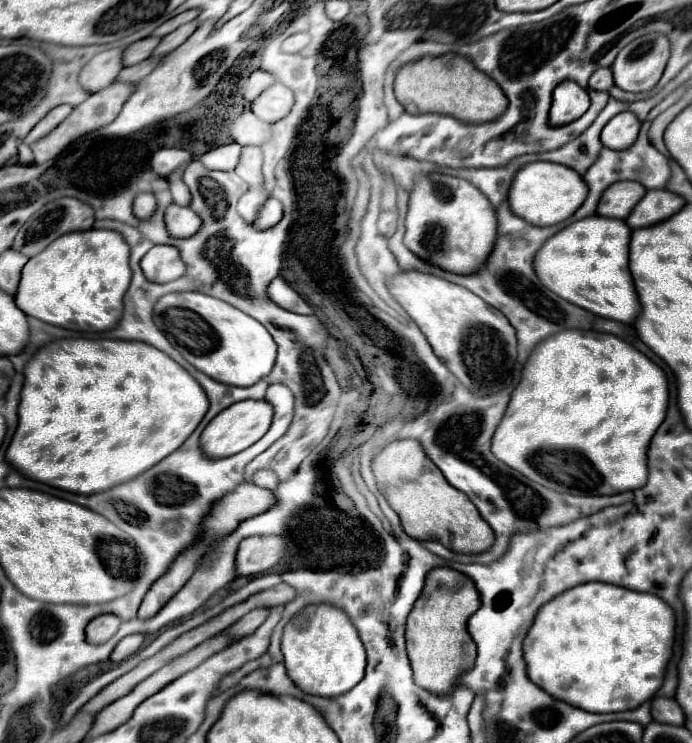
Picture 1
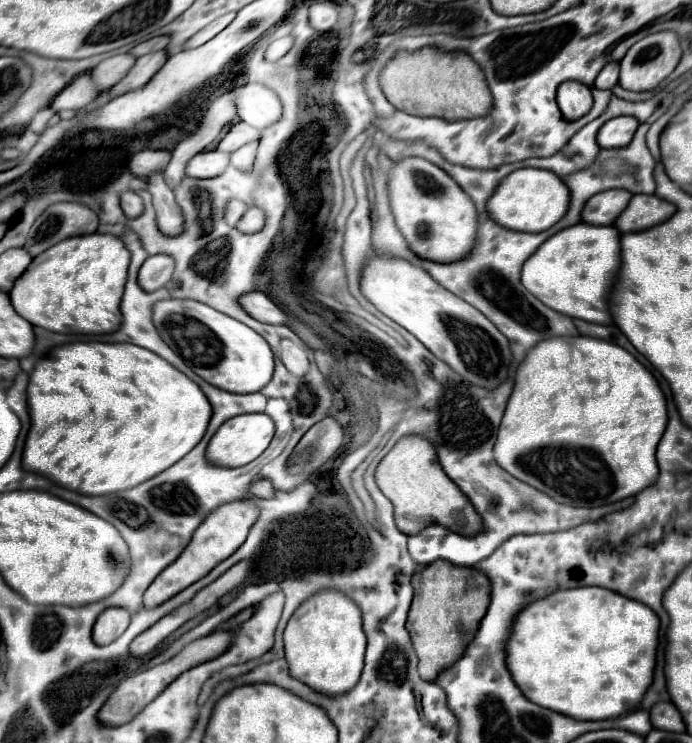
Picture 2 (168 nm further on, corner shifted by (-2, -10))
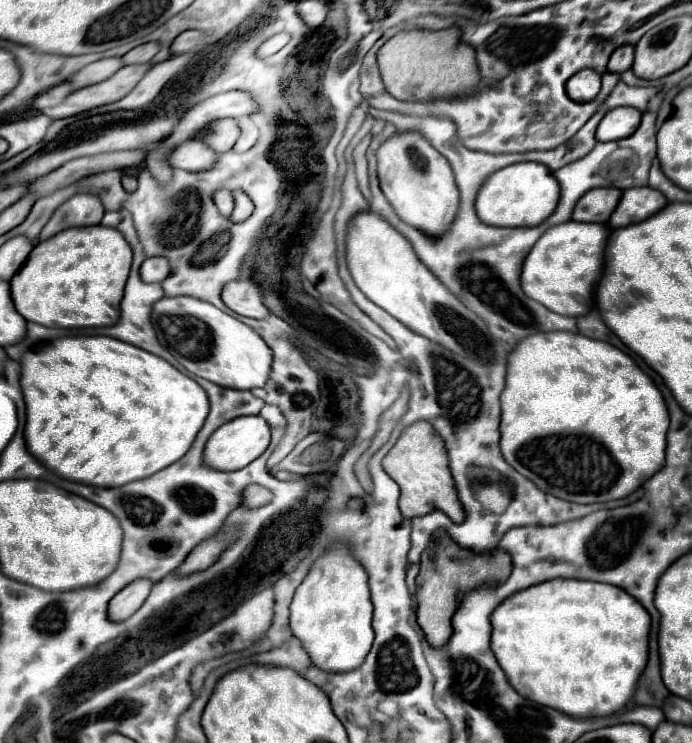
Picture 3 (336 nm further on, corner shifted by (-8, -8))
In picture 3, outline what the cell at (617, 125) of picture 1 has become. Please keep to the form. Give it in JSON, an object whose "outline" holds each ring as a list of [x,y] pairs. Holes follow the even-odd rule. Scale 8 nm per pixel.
{"outline":[[[617,107],[605,115],[597,127],[597,141],[619,141],[637,131],[641,121],[641,111],[633,107]]]}

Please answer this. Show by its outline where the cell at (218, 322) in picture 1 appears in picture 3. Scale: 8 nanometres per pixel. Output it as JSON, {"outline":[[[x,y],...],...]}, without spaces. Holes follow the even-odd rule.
{"outline":[[[163,297],[161,301],[157,301],[153,305],[151,321],[157,331],[159,341],[175,355],[175,359],[189,373],[193,373],[197,377],[203,377],[207,381],[213,381],[213,383],[217,383],[221,387],[229,387],[229,389],[255,389],[255,387],[263,387],[265,381],[269,379],[271,365],[273,365],[273,351],[269,351],[265,341],[261,341],[261,335],[255,329],[251,329],[249,325],[223,313],[221,309],[217,309],[215,305],[211,305],[207,301],[193,299],[193,297]]]}

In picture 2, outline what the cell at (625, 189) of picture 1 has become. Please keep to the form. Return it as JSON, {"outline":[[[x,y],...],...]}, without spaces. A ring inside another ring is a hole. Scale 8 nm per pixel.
{"outline":[[[625,189],[601,191],[585,203],[581,211],[581,219],[591,225],[613,225],[613,221],[627,207],[629,199],[631,199],[631,193]]]}

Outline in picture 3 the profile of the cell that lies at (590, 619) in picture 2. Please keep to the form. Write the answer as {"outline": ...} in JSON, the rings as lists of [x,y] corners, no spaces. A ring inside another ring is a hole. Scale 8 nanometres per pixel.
{"outline":[[[553,579],[507,597],[491,615],[491,649],[509,683],[525,699],[549,705],[571,717],[603,717],[627,705],[647,665],[651,615],[629,593],[615,585]]]}

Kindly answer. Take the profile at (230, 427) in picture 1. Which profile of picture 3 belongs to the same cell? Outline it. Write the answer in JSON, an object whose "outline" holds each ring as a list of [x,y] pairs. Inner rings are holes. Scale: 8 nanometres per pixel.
{"outline":[[[247,415],[247,417],[237,417],[225,425],[221,425],[207,441],[205,445],[205,453],[203,453],[203,461],[207,467],[217,469],[217,471],[237,471],[245,465],[249,465],[251,461],[255,461],[257,457],[261,457],[261,453],[265,453],[265,449],[269,447],[271,441],[271,429],[269,423],[265,423],[263,417],[259,415]]]}

